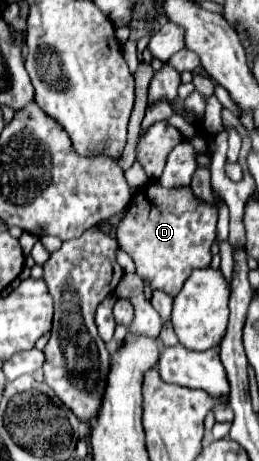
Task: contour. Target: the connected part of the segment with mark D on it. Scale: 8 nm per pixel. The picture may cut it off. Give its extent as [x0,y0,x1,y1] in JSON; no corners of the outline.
[117,181,217,297]

